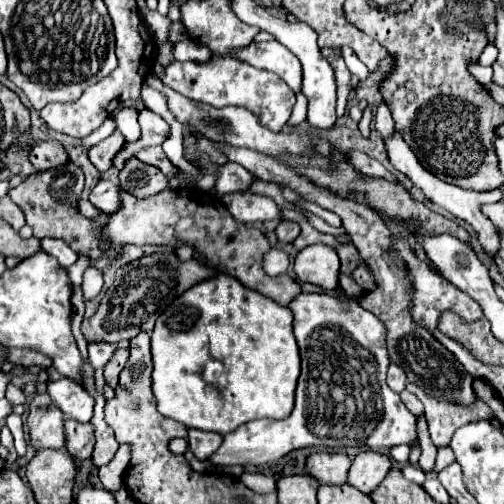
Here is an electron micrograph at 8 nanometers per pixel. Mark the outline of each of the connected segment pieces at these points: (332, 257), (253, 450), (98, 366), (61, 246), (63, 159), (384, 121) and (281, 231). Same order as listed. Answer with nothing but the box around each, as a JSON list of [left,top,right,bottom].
[[294,244,340,292],[210,292,418,466],[88,342,116,370],[40,238,78,268],[32,140,68,170],[376,102,394,136],[276,220,300,244]]

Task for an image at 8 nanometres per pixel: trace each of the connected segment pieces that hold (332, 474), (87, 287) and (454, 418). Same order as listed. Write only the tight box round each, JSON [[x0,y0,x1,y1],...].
[[306,452,350,484],[82,268,102,300],[406,384,494,446]]

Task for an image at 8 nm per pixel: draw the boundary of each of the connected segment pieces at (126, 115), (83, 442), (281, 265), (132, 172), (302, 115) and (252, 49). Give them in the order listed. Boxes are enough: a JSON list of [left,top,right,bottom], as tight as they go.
[[114,106,140,142],[66,420,94,460],[264,248,288,274],[120,158,168,198],[288,94,306,128],[234,42,302,92]]

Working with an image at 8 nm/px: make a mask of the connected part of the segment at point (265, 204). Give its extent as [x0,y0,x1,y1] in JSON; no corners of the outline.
[222,194,282,222]

